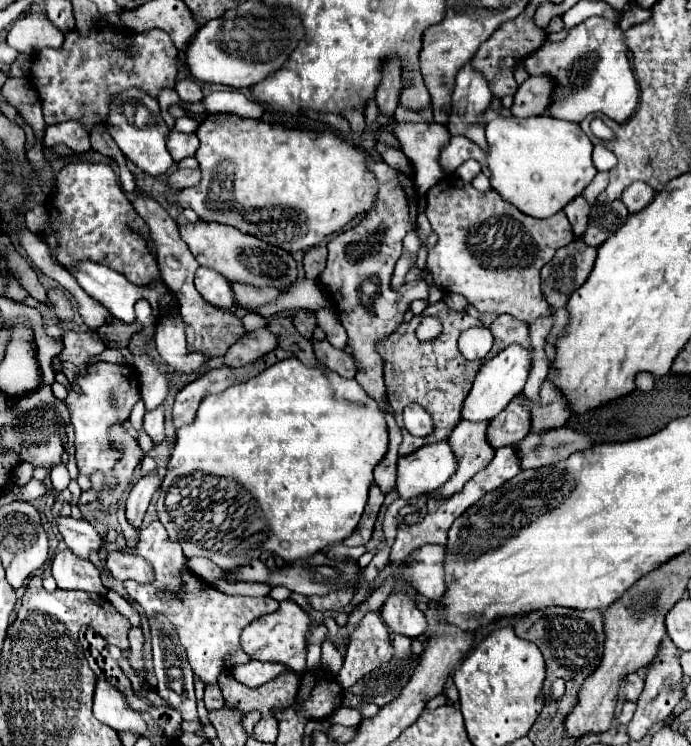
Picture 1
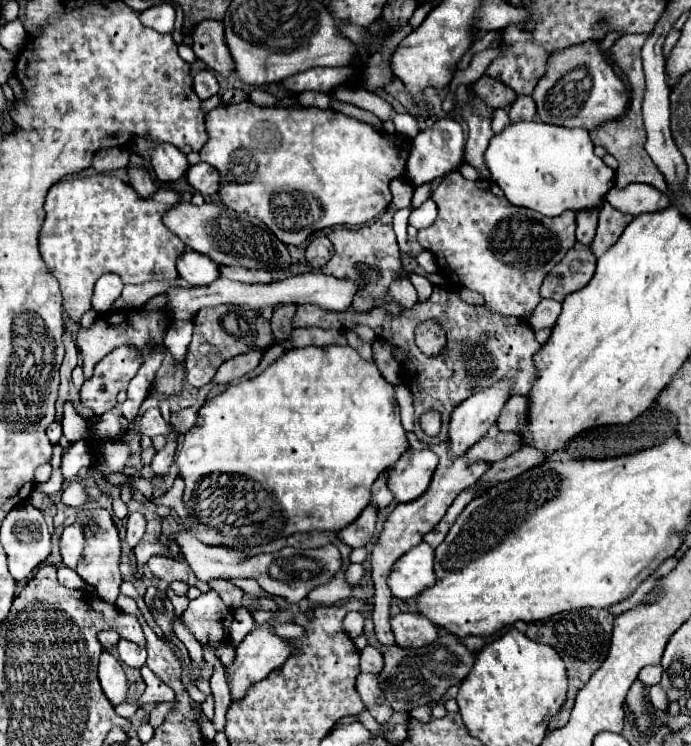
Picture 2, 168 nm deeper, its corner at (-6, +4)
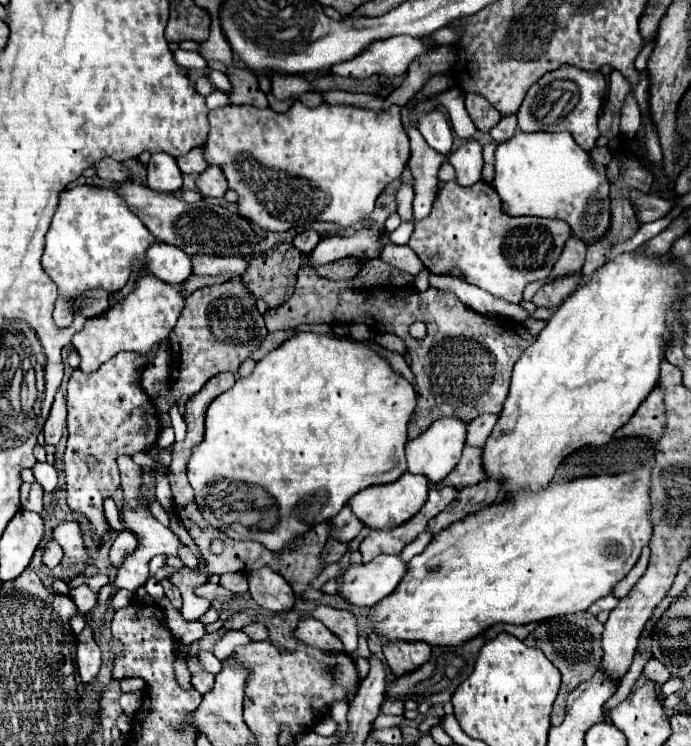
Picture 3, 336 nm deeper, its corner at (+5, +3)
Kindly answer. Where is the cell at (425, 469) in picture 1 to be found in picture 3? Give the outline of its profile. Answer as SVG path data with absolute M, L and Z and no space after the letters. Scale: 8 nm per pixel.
M406 472L400 480L392 482L392 484L384 484L378 488L366 488L364 492L358 492L356 496L352 496L348 500L350 510L354 512L354 516L370 530L392 530L400 524L404 524L406 520L410 520L412 516L416 516L416 512L420 512L420 508L424 506L424 502L428 500L428 480L426 476L416 476Z

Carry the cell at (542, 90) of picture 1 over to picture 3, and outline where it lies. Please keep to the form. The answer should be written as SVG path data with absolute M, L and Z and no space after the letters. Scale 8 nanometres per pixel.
M506 116L506 118L502 118L502 120L490 130L490 134L492 134L492 138L500 144L500 142L510 140L510 138L516 134L516 128L518 128L516 118L514 118L514 116Z

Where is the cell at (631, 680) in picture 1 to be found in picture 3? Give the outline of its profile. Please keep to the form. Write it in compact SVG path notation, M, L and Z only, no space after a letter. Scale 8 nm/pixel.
M650 658L650 660L646 662L646 666L644 666L644 674L646 674L650 680L654 680L656 684L664 684L664 682L670 678L670 670L668 670L668 666L664 666L662 662L658 662L656 658Z

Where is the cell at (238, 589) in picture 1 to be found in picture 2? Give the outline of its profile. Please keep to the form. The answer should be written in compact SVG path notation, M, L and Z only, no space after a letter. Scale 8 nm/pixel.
M213 579L209 587L215 589L229 607L237 607L237 603L243 603L243 591L227 579Z

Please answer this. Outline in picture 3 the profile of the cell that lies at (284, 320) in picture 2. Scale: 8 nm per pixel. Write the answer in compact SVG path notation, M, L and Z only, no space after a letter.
M280 242L268 252L254 256L240 278L258 300L264 300L270 308L276 308L294 294L300 262L300 250L294 244Z

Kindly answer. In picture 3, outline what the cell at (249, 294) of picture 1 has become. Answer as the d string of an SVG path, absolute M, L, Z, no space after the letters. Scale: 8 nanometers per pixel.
M192 256L192 272L194 274L226 274L226 276L240 276L246 270L246 262L240 256Z

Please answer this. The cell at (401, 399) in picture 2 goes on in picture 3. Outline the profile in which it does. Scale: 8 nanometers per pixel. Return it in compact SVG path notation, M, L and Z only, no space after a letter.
M440 418L422 436L410 440L406 444L408 472L424 474L432 484L442 482L448 476L448 472L452 472L454 464L460 460L460 452L466 440L466 426L468 424L460 422L460 418Z

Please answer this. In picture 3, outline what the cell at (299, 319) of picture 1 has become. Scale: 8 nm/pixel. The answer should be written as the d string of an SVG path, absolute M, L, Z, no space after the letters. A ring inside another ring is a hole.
M302 266L298 272L298 284L296 292L290 300L280 304L278 308L270 308L264 314L268 332L274 330L296 330L302 324L332 324L332 322L350 322L350 320L364 320L368 322L376 332L390 332L400 336L406 346L408 354L412 358L412 372L416 376L416 384L420 388L418 394L418 406L416 406L416 420L408 426L408 436L418 438L424 434L424 430L430 428L432 422L436 422L440 416L452 416L460 418L464 422L472 422L480 414L500 414L502 404L508 396L510 388L510 374L512 366L520 358L520 354L534 342L530 332L524 328L524 324L514 320L504 320L502 316L480 316L466 304L458 300L456 294L448 290L436 290L428 288L426 292L416 292L412 288L396 288L396 286L378 286L378 288L354 288L350 280L324 280L316 274L312 266ZM414 322L424 322L428 328L428 334L422 340L414 340L408 334L408 326Z

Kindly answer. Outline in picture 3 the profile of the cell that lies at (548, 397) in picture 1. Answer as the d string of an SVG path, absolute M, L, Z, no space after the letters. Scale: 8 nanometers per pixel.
M480 414L476 420L472 420L468 426L468 432L466 432L466 444L482 448L482 444L486 444L486 440L488 440L496 420L498 420L496 414Z

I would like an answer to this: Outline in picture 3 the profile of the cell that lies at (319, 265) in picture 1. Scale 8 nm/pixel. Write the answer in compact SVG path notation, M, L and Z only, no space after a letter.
M314 230L302 232L302 234L298 234L298 236L294 238L294 244L296 244L296 248L300 248L300 252L302 252L302 254L312 252L312 250L316 248L316 244L318 244L318 242L320 242L320 234L318 234L318 232L314 232Z

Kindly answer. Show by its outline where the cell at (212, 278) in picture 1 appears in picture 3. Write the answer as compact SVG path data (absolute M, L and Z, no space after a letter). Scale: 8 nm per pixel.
M154 242L146 250L146 260L146 274L152 274L166 284L182 284L192 274L192 260L186 252L164 242Z

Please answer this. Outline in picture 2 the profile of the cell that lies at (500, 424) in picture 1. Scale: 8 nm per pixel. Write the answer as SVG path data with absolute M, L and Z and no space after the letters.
M493 425L471 449L469 459L485 459L487 463L495 463L499 459L505 459L513 451L519 451L523 445L519 433L503 433L497 425Z

